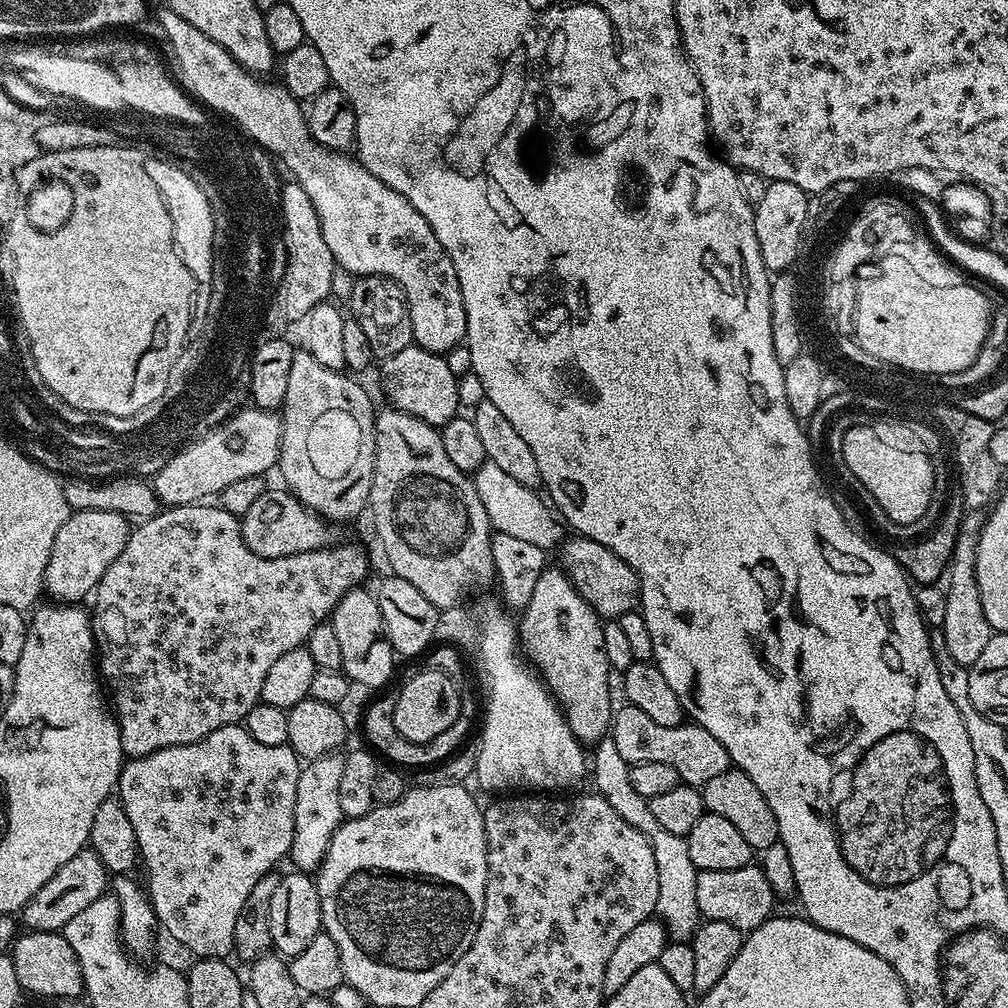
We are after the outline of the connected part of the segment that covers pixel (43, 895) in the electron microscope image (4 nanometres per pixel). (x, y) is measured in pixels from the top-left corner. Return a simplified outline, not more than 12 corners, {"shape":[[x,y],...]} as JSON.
{"shape":[[85,850],[22,910],[23,927],[60,932],[109,891],[108,868]]}

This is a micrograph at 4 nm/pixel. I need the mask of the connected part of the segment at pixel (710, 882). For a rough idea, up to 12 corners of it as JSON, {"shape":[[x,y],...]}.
{"shape":[[755,863],[697,871],[704,920],[753,932],[777,893]]}

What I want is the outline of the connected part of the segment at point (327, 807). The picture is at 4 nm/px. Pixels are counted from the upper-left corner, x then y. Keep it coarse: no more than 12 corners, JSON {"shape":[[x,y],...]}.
{"shape":[[344,756],[309,760],[294,794],[291,867],[319,869],[345,819]]}

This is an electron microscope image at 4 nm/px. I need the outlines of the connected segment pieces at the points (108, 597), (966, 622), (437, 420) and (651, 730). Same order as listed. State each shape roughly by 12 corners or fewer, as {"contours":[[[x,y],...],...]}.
{"contours":[[[212,502],[129,531],[90,600],[128,758],[240,724],[368,576],[256,556]],[[985,517],[960,523],[946,573],[942,635],[970,666],[994,635],[976,582]],[[441,353],[380,360],[391,407],[443,426],[461,411]],[[627,702],[610,739],[630,766],[663,762],[683,783],[730,766],[700,724],[662,726]]]}

